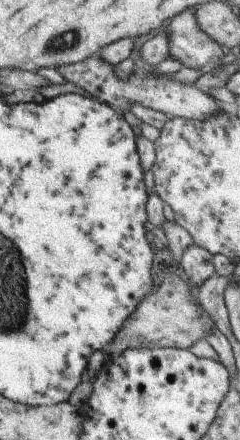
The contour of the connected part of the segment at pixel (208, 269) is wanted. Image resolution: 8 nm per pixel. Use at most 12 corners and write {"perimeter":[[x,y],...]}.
{"perimeter":[[192,243],[179,264],[191,285],[213,273],[213,254]]}

